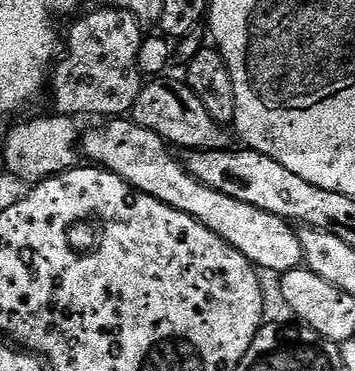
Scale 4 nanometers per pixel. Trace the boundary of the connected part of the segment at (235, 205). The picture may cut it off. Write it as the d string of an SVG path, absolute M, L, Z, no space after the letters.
M128 120L109 121L112 122L109 126L92 130L89 134L87 131L83 135L82 154L88 157L85 159L89 163L117 174L133 191L141 190L145 199L194 216L194 220L210 228L210 232L222 236L222 240L238 248L261 271L273 270L276 276L283 276L288 270L301 269L304 248L293 223L277 214L262 212L262 208L254 208L254 204L246 204L234 196L214 192L214 188L208 188L192 176L179 157L171 154L173 151L162 136L144 126L124 121Z

